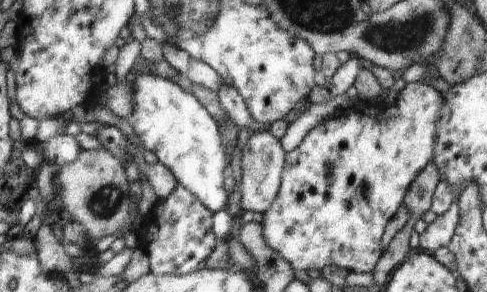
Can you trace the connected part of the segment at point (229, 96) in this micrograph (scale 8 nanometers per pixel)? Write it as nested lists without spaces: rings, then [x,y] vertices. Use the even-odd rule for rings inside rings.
[[[223,82],[216,91],[221,107],[229,119],[234,121],[239,129],[249,126],[252,131],[267,130],[269,125],[256,122],[249,113],[241,94],[233,85]]]

